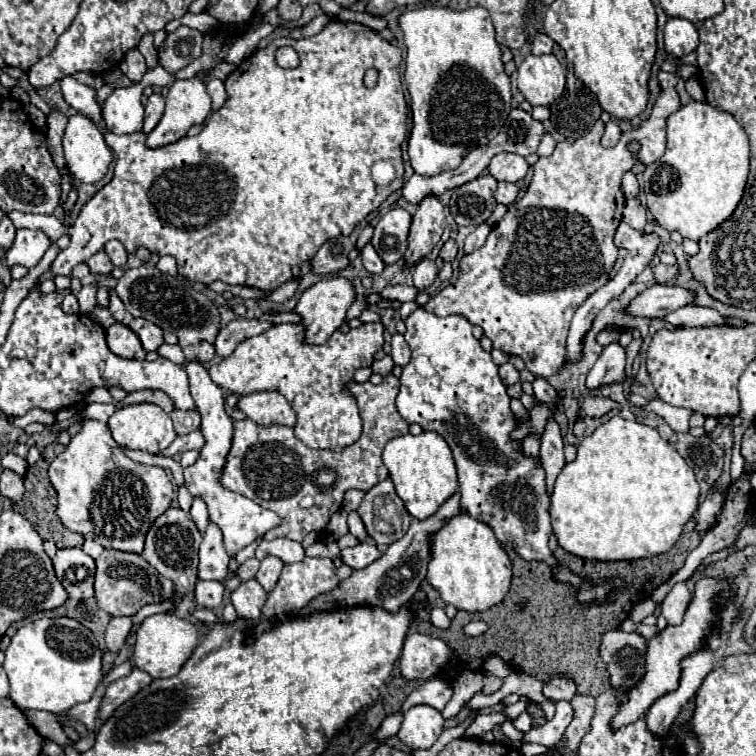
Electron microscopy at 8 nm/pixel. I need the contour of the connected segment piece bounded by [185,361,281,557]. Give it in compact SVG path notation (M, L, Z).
M189 361L185 365L185 371L189 375L191 395L193 395L195 407L201 415L201 433L205 437L205 445L199 451L199 459L195 461L195 465L185 469L185 487L193 497L201 497L207 503L209 519L223 531L225 549L233 557L239 549L247 547L249 543L253 543L255 539L265 535L269 529L275 529L281 523L281 519L277 513L263 509L255 501L251 501L239 493L231 493L229 489L225 489L221 485L219 479L223 475L223 467L225 467L227 453L231 449L231 439L233 439L233 421L225 413L225 399L223 399L221 389L211 381L211 377L203 369L203 365L199 365L197 361Z

